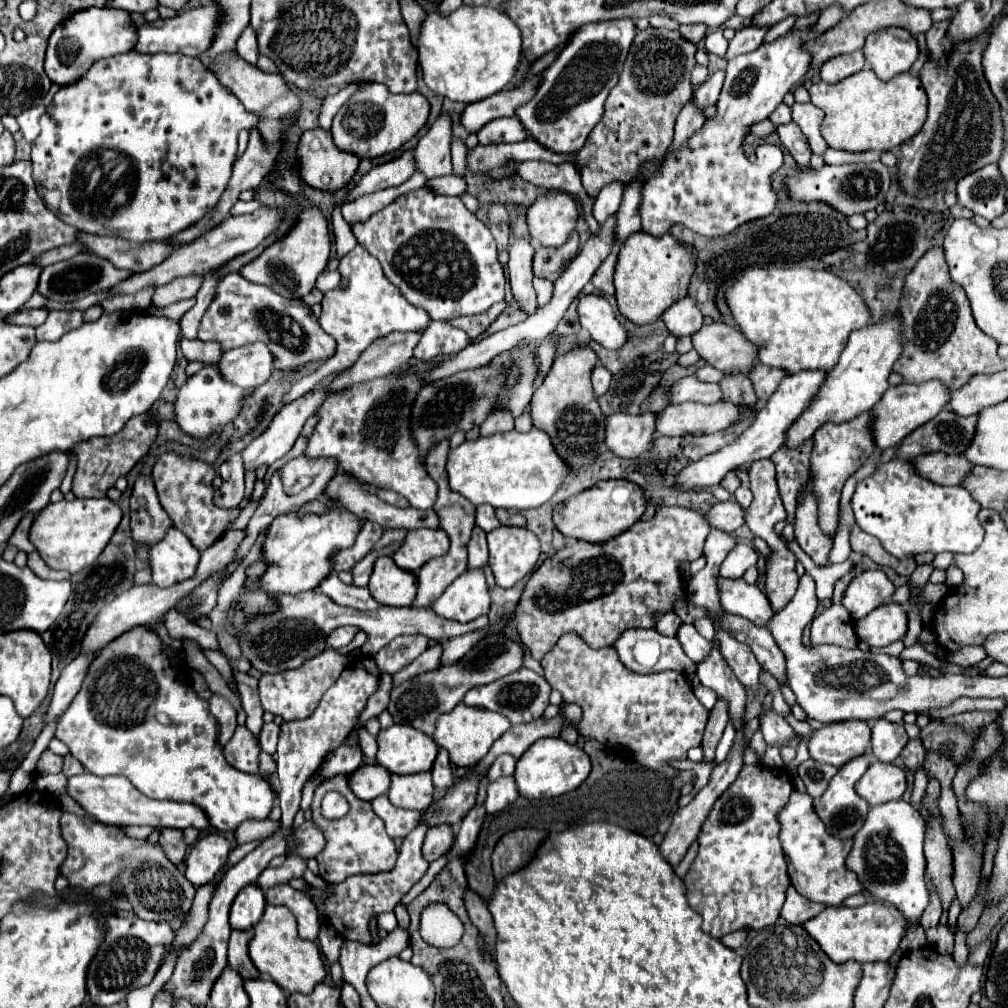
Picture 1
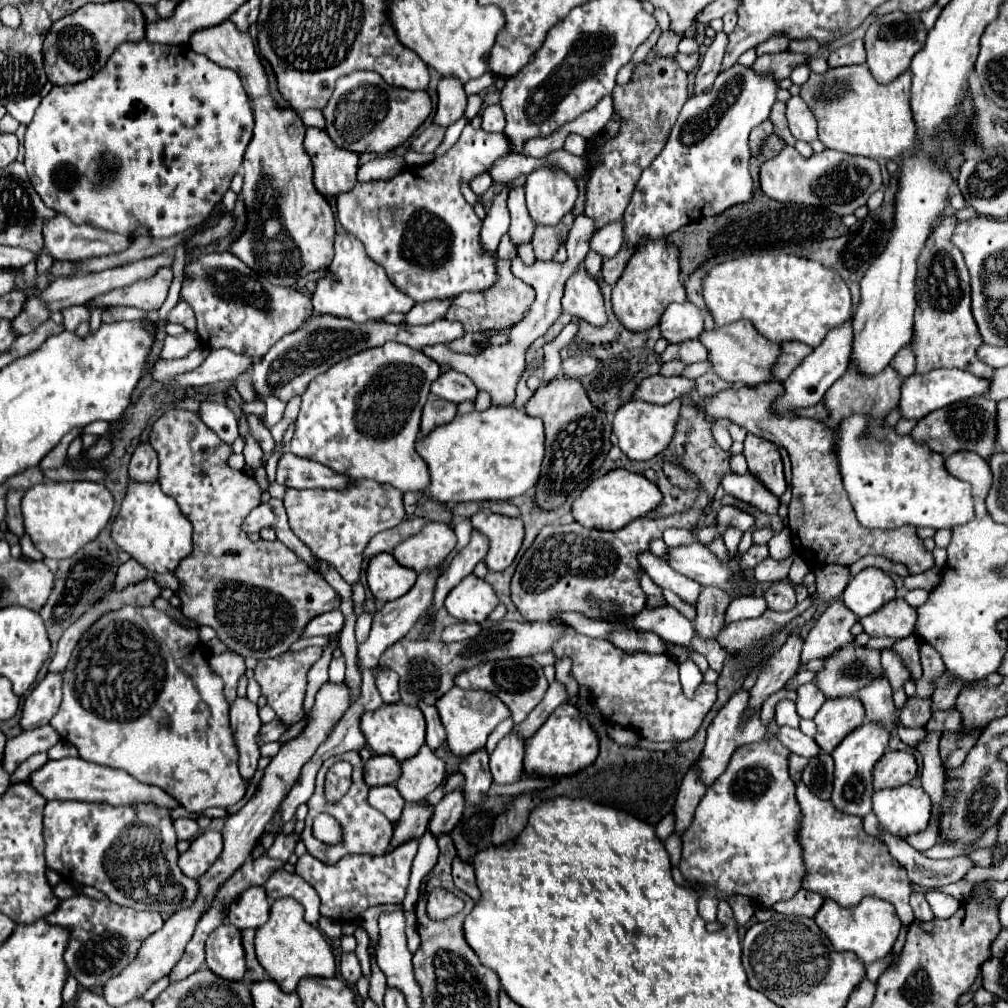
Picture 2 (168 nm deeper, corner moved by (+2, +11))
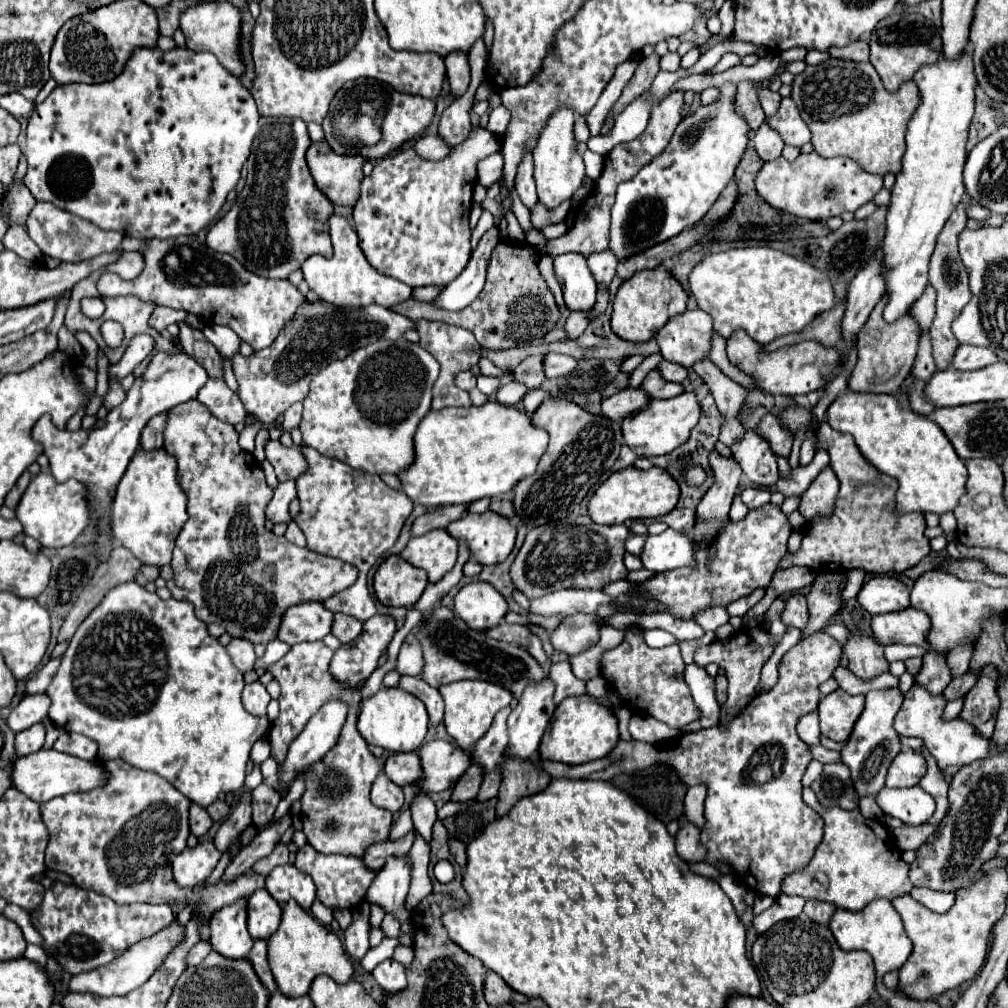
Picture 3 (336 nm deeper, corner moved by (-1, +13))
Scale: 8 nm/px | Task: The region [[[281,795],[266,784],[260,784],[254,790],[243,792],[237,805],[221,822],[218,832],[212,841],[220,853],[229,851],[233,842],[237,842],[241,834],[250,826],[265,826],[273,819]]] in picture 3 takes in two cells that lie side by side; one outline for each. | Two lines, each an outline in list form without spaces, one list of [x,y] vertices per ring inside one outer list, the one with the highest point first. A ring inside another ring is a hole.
[[[260,784],[251,790],[252,824],[265,826],[273,819],[274,811],[277,809],[281,795],[266,784]]]
[[[247,789],[237,805],[232,807],[229,816],[221,822],[212,840],[220,853],[229,851],[233,842],[237,842],[241,834],[252,824],[251,814],[251,790]]]

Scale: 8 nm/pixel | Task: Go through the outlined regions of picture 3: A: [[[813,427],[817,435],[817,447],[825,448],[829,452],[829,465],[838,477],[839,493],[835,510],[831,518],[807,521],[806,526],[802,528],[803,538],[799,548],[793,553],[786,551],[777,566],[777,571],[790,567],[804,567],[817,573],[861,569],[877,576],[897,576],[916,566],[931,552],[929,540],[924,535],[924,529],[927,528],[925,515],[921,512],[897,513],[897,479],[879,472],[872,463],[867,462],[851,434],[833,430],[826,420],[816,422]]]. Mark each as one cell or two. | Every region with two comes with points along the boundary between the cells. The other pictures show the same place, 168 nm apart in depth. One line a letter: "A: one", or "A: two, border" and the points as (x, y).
A: one

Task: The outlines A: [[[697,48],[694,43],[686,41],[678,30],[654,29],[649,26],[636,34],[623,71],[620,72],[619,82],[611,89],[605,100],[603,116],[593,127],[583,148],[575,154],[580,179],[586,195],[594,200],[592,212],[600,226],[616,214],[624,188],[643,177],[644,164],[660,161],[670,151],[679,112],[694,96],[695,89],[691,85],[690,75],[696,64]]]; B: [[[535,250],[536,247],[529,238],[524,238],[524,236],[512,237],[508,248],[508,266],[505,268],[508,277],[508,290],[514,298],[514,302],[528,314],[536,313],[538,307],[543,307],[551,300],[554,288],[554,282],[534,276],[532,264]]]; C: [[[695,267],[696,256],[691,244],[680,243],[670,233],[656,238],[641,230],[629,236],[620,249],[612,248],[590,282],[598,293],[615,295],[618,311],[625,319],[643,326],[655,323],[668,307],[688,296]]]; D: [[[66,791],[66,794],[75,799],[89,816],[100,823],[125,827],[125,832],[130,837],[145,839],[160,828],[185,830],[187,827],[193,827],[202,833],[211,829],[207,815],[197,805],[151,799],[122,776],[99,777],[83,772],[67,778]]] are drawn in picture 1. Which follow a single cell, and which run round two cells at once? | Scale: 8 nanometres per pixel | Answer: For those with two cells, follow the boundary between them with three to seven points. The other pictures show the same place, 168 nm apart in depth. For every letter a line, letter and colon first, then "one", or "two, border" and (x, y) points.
A: two, border (623, 188), (617, 181), (610, 182), (598, 193), (594, 200)
B: two, border (534, 276), (531, 282), (538, 306)
C: two, border (619, 249), (613, 273), (614, 294)
D: two, border (125, 827), (127, 825), (147, 825), (156, 829)

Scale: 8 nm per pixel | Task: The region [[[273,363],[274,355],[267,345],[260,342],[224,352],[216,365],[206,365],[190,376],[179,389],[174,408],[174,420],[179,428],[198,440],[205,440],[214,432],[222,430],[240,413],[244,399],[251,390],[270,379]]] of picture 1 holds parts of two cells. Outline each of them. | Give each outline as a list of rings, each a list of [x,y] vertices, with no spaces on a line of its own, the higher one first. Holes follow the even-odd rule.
[[[257,342],[224,352],[214,366],[222,380],[251,391],[270,379],[273,363],[274,355],[267,345]]]
[[[206,365],[204,369],[190,376],[179,389],[174,408],[174,420],[184,433],[198,440],[205,440],[235,419],[235,416],[240,413],[244,399],[250,392],[250,390],[241,389],[222,380],[222,375],[215,366]]]

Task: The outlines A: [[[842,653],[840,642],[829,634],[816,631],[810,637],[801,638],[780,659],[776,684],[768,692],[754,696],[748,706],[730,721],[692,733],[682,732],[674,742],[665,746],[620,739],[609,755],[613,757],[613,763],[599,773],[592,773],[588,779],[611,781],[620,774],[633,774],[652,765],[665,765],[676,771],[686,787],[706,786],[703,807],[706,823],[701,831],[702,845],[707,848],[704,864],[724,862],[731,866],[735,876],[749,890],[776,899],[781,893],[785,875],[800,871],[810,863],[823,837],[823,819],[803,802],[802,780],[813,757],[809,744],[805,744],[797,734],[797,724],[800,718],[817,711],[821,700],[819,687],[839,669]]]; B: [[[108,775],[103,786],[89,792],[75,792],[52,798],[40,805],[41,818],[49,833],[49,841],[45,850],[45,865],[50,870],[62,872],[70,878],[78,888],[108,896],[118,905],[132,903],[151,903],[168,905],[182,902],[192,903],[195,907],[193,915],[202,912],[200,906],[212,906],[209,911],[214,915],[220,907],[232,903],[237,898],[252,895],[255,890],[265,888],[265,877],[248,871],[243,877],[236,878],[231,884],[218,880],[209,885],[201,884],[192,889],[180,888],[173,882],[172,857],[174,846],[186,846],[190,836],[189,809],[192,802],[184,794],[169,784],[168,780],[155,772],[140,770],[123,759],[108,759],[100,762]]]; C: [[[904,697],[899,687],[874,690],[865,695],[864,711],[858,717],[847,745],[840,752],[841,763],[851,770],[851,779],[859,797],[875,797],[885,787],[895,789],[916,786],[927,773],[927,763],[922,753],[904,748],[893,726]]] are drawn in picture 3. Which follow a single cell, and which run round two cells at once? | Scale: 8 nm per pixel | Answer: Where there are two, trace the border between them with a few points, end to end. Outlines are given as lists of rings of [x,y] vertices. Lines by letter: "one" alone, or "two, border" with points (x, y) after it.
A: one
B: one
C: two, border (904, 749), (891, 760), (887, 768), (885, 786)

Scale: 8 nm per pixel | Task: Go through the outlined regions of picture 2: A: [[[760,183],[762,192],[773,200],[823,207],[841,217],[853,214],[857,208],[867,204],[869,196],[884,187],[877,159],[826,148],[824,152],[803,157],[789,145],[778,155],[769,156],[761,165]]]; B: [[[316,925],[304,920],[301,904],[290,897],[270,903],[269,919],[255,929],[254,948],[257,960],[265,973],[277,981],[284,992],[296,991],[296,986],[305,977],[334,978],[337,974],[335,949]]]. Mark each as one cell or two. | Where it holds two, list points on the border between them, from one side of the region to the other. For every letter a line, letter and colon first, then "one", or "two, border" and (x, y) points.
A: one
B: one

